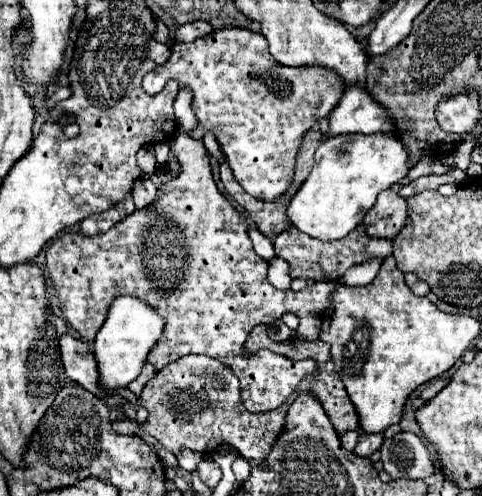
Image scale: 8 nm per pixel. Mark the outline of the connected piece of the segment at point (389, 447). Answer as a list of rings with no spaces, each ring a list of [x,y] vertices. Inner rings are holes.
[[[399,432],[393,438],[385,438],[385,442],[381,446],[381,464],[383,464],[383,470],[393,480],[397,480],[397,478],[407,478],[407,480],[409,478],[427,478],[435,468],[423,440],[413,432]]]

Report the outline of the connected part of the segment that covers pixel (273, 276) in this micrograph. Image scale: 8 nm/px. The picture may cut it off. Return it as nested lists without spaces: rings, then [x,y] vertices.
[[[271,258],[269,260],[269,282],[275,288],[289,288],[291,276],[289,276],[289,262],[285,262],[283,258]]]

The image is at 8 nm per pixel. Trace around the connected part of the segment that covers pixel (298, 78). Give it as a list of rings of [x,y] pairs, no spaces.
[[[221,28],[187,44],[175,42],[171,46],[171,58],[143,78],[143,88],[149,94],[157,94],[169,80],[177,80],[179,88],[189,88],[193,92],[193,112],[199,118],[199,124],[189,135],[203,140],[203,136],[211,132],[219,142],[235,178],[251,196],[261,200],[275,200],[289,188],[301,138],[317,124],[319,118],[331,112],[343,92],[333,72],[321,72],[321,68],[283,66],[273,60],[261,34],[243,28]]]

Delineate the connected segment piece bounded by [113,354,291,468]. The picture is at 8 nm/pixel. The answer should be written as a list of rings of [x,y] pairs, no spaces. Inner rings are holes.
[[[195,354],[167,364],[145,384],[139,396],[139,406],[149,412],[145,422],[137,422],[135,418],[117,418],[113,420],[113,430],[119,434],[135,434],[137,430],[145,430],[175,456],[185,448],[211,454],[221,444],[229,444],[229,448],[237,450],[251,464],[251,468],[257,468],[283,432],[289,404],[291,400],[271,412],[249,412],[241,402],[237,376],[217,360]]]

